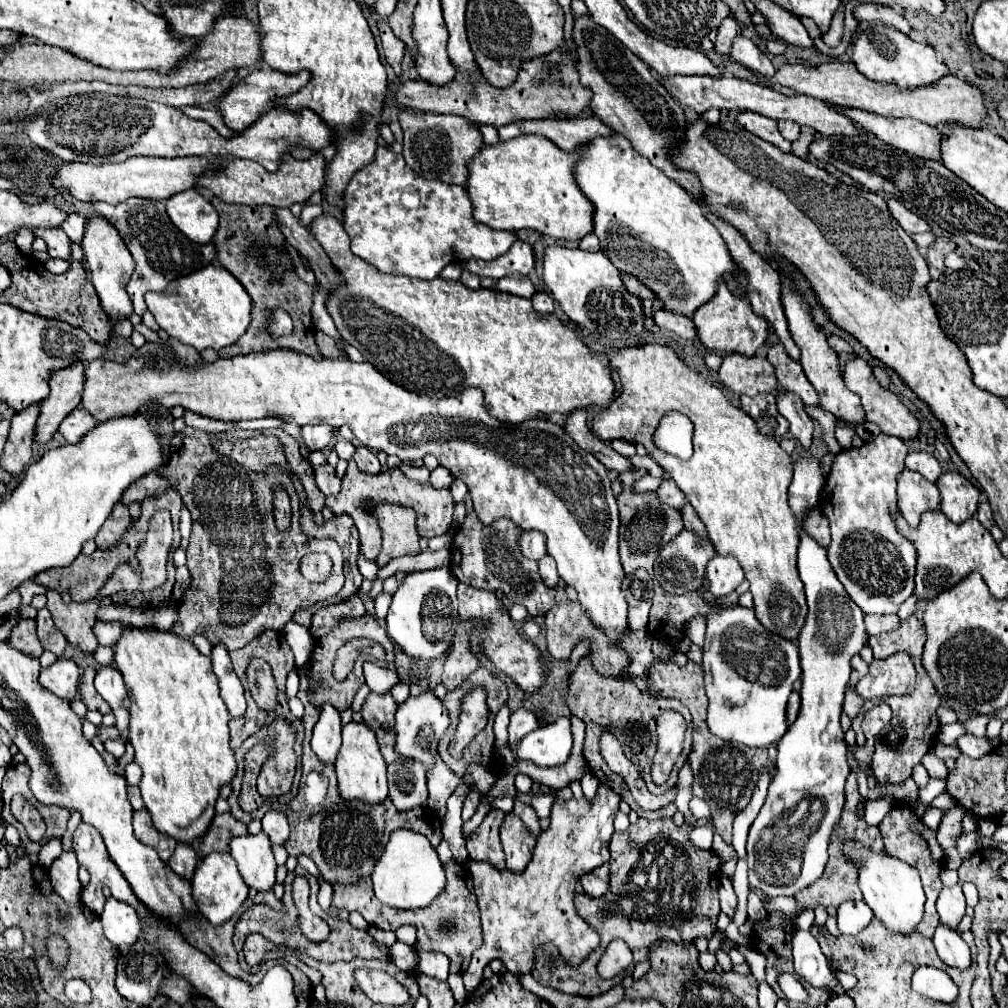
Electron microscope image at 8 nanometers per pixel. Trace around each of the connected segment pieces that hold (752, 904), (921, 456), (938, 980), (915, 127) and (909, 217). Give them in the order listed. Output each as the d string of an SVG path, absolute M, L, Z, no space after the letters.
M750 890L747 900L747 919L748 922L753 925L764 918L768 912L764 908L761 899L755 893L753 893L752 890Z
M909 452L909 456L905 458L905 466L909 470L921 472L929 482L935 482L941 476L939 462L935 460L935 456L925 454L925 452Z
M921 966L915 970L913 990L939 1002L953 1002L957 998L957 986L949 978L949 974L931 966Z
M833 108L889 146L897 146L899 150L905 150L925 160L939 160L939 138L943 130L937 130L935 126L917 122L913 118L883 118L859 108Z
M889 200L889 210L891 214L897 218L897 222L901 224L901 228L909 234L917 234L917 232L929 232L929 224L925 220L921 220L917 214L913 214L911 210L907 210L903 204L899 204L897 200Z

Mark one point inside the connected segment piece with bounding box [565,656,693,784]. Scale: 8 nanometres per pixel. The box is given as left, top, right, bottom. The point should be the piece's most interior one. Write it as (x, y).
(618, 706)

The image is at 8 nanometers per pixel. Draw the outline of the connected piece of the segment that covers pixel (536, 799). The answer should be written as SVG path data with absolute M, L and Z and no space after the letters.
M554 793L533 796L531 806L535 808L535 812L537 812L537 816L539 816L539 818L549 818L549 812L551 812L553 802L555 802L554 796Z

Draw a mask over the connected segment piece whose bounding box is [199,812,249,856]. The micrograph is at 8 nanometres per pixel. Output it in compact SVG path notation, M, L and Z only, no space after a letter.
M229 812L217 814L207 834L199 840L199 852L201 856L207 856L211 852L229 852L229 838L245 836L245 834L249 834L247 824L235 820Z

